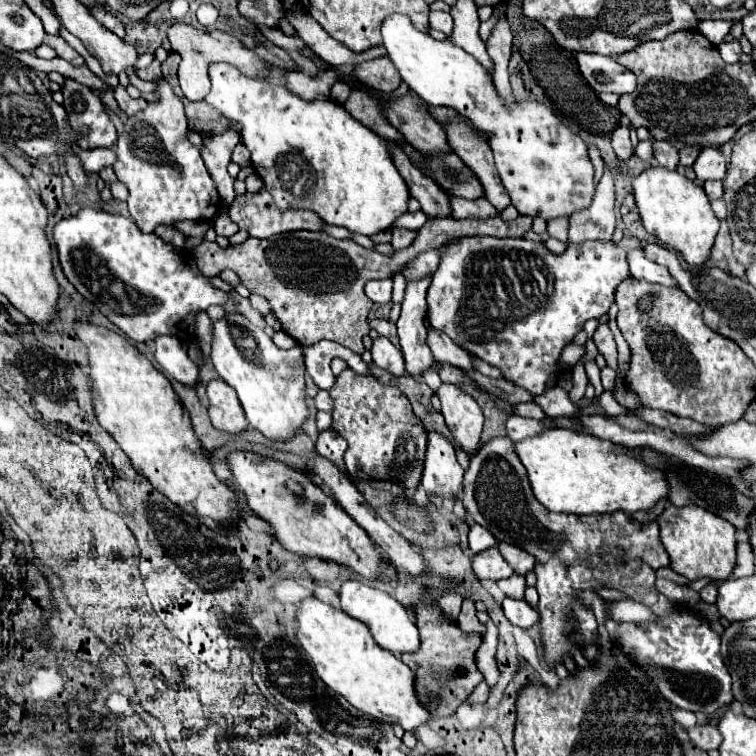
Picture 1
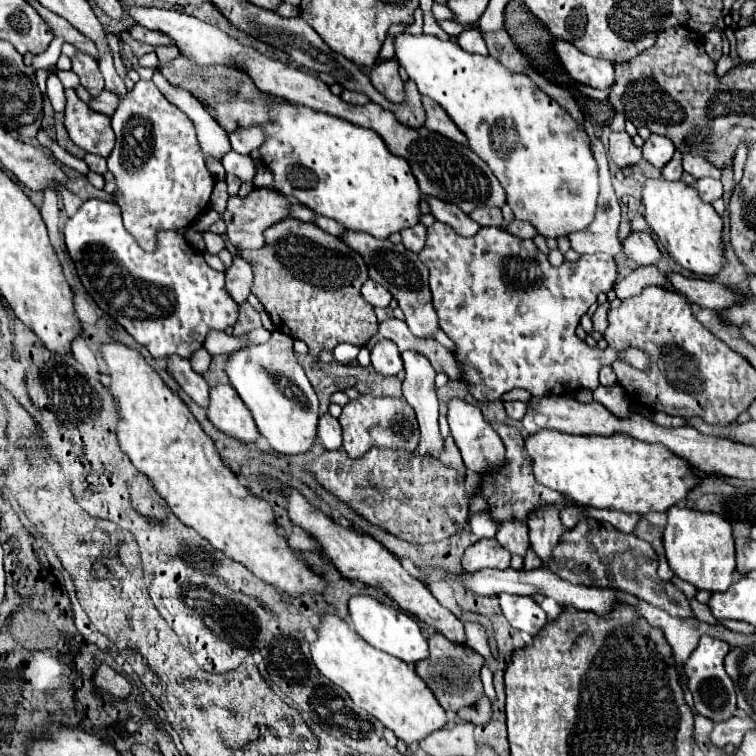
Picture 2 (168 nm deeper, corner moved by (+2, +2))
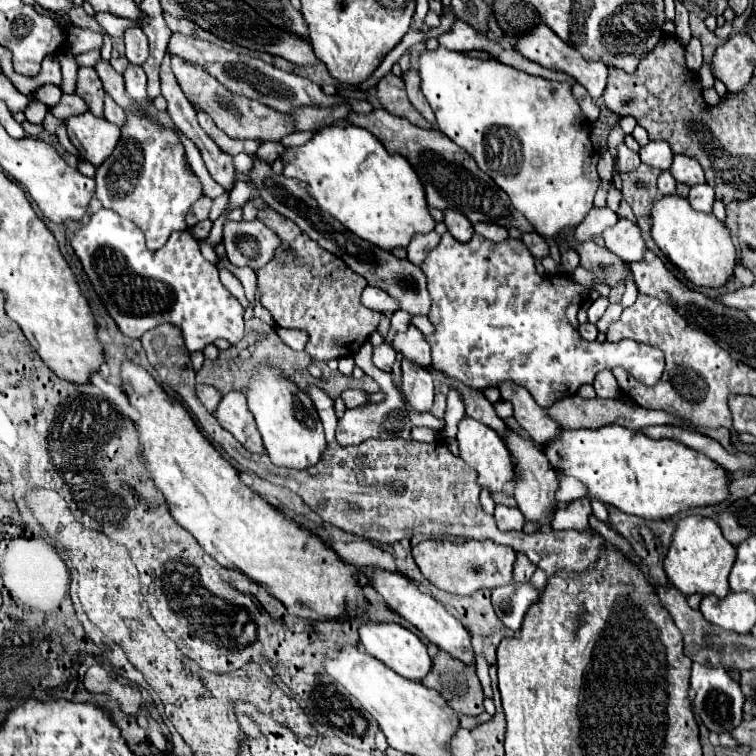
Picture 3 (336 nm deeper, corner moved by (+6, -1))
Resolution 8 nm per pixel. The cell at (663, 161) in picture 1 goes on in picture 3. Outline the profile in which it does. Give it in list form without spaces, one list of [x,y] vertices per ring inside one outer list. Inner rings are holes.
[[[649,142],[647,146],[643,146],[639,150],[639,156],[645,164],[649,166],[655,166],[659,170],[667,170],[671,166],[671,160],[673,160],[673,152],[667,144],[663,142]]]

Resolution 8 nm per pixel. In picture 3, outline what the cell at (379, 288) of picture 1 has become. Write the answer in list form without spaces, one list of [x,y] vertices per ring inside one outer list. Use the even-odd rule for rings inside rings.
[[[373,286],[365,288],[365,292],[361,294],[361,302],[367,308],[379,310],[379,312],[397,312],[399,310],[399,302],[393,296],[389,296],[385,290],[373,288]]]

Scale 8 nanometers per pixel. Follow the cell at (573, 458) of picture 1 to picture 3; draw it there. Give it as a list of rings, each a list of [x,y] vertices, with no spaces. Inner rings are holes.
[[[607,424],[597,430],[561,432],[555,440],[543,446],[543,452],[557,472],[575,476],[587,484],[589,492],[603,504],[615,506],[625,514],[633,514],[645,520],[663,520],[689,508],[721,504],[729,498],[729,470],[725,470],[721,464],[673,438],[655,440],[643,432],[635,432],[619,424]]]

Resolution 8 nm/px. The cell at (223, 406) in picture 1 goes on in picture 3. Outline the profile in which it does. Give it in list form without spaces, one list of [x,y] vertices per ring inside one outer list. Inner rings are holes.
[[[229,392],[223,396],[215,418],[219,424],[229,430],[249,452],[265,454],[265,446],[261,434],[255,426],[253,414],[247,408],[247,398],[243,392]]]

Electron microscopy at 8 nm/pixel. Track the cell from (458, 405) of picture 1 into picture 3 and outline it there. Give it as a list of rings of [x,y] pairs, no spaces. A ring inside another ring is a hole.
[[[465,416],[465,418],[461,420],[461,424],[459,424],[457,442],[459,442],[461,458],[463,458],[469,466],[473,466],[473,468],[477,470],[477,474],[479,474],[477,482],[479,482],[481,488],[489,488],[491,492],[501,492],[503,486],[513,480],[515,464],[513,464],[513,460],[511,460],[509,450],[507,450],[505,444],[503,444],[503,440],[499,438],[499,434],[497,434],[493,428],[489,428],[489,426],[485,426],[485,424],[481,424],[481,422],[477,422],[477,420]]]

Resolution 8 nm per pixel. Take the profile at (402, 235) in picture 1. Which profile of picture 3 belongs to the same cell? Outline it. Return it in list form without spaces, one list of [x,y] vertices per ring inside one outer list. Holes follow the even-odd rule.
[[[437,232],[417,234],[417,236],[411,240],[409,248],[407,248],[407,258],[409,258],[413,264],[417,264],[417,266],[423,264],[425,256],[439,244],[439,240],[441,240],[441,236],[439,236]]]

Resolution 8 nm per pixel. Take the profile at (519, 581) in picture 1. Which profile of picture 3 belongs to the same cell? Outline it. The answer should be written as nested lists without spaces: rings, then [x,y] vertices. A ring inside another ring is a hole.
[[[517,553],[513,569],[514,583],[528,582],[536,570],[536,566],[524,554]]]

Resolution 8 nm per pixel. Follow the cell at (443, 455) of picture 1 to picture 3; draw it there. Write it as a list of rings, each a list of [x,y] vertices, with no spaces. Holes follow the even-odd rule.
[[[403,358],[401,368],[403,368],[403,384],[401,384],[403,394],[417,412],[429,412],[435,394],[433,376],[425,368],[409,362],[407,358]]]

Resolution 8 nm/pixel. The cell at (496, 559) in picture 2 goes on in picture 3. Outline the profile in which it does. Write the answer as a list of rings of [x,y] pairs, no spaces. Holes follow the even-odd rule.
[[[423,540],[413,546],[413,558],[423,576],[439,590],[469,596],[481,588],[497,588],[511,582],[515,552],[509,546],[499,546],[493,540],[463,540],[463,542],[439,542]]]

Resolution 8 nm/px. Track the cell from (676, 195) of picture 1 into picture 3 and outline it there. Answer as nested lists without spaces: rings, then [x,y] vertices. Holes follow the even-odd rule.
[[[663,196],[651,210],[651,236],[661,252],[677,264],[689,282],[699,288],[721,288],[733,276],[737,264],[737,250],[731,242],[729,230],[713,214],[701,214],[691,208],[687,198]]]

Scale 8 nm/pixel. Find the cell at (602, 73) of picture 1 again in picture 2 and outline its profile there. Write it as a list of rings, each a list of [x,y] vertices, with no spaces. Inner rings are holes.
[[[555,41],[555,51],[567,69],[567,73],[581,85],[595,89],[611,89],[615,83],[613,63],[597,57],[589,57],[565,41]]]

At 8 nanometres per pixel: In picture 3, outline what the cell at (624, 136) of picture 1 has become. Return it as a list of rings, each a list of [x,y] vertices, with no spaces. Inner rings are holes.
[[[619,144],[617,154],[619,154],[619,164],[617,164],[619,172],[631,172],[631,170],[635,170],[641,164],[639,154],[635,154],[633,150],[629,150],[625,144]]]

